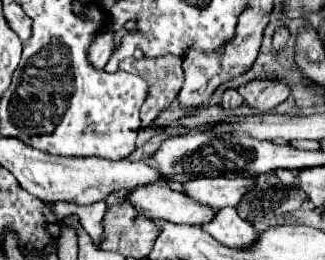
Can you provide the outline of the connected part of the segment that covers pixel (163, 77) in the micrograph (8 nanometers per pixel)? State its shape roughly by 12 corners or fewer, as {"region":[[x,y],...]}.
{"region":[[124,58],[120,70],[148,80],[148,128],[178,96],[182,58]]}

